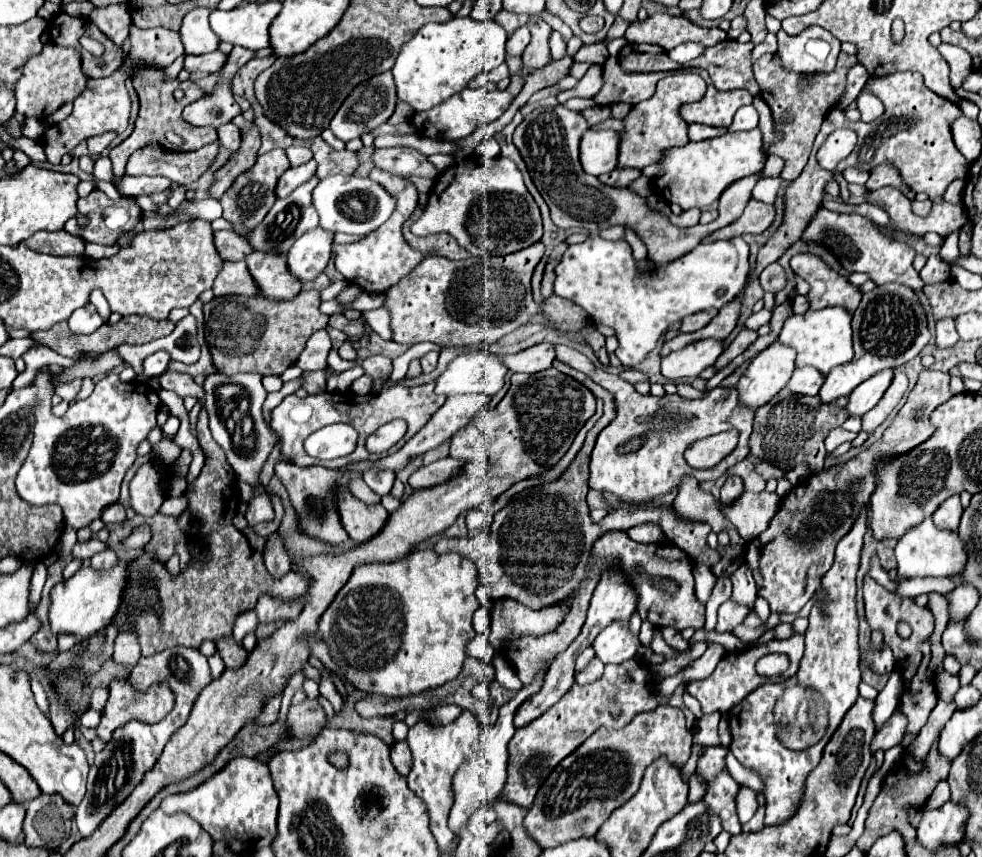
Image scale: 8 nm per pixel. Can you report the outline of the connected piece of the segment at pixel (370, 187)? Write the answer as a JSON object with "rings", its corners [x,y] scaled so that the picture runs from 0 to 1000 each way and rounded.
{"rings":[[[333,205],[319,222],[319,238],[327,252],[327,264],[351,273],[376,273],[384,268],[402,245],[402,231],[378,208],[368,205]]]}

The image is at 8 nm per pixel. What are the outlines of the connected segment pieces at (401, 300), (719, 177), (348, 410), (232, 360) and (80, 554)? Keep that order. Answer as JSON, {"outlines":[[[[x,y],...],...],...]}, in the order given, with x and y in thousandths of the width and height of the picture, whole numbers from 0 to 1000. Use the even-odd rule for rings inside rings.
{"outlines":[[[[547,282],[537,292],[520,299],[500,299],[476,303],[455,303],[451,299],[435,299],[419,320],[402,331],[394,345],[392,357],[398,362],[400,397],[412,404],[425,399],[441,399],[451,406],[471,404],[482,399],[506,399],[510,392],[537,378],[545,366],[559,369],[571,387],[592,385],[602,378],[602,371],[588,355],[563,344],[552,355],[545,355],[541,345],[541,322],[549,308],[555,287]]],[[[767,149],[763,154],[746,154],[736,156],[732,161],[724,161],[720,166],[702,166],[696,173],[683,175],[679,184],[675,184],[677,203],[667,210],[669,224],[673,233],[687,236],[696,245],[700,243],[720,243],[732,233],[736,222],[746,212],[773,203],[779,194],[781,182],[775,175],[775,152]]],[[[443,443],[441,446],[435,446],[435,448],[429,448],[429,450],[412,450],[412,448],[402,448],[394,455],[390,455],[386,462],[382,460],[374,460],[374,462],[364,462],[359,457],[353,457],[353,460],[337,460],[337,457],[327,457],[327,460],[319,460],[319,462],[313,462],[313,464],[302,464],[300,460],[298,462],[292,462],[278,481],[276,481],[276,492],[274,497],[284,506],[286,511],[286,527],[302,544],[329,544],[329,546],[335,546],[335,548],[351,548],[353,544],[362,541],[362,539],[368,539],[368,537],[386,537],[390,532],[396,532],[396,530],[402,529],[419,511],[423,509],[435,492],[437,488],[451,474],[453,469],[453,462],[447,462],[441,457],[443,453]],[[402,488],[408,488],[414,492],[414,504],[412,509],[408,511],[407,516],[404,516],[402,520],[398,522],[394,527],[390,530],[378,530],[374,527],[372,523],[372,513],[376,506],[380,506],[386,497],[402,490]],[[339,492],[351,492],[355,497],[359,497],[364,504],[366,504],[366,518],[364,518],[364,525],[351,534],[343,534],[343,537],[335,537],[335,539],[329,539],[329,537],[323,537],[323,534],[317,534],[311,523],[309,523],[309,516],[315,506],[319,506],[321,502],[329,499],[329,497],[335,497]]],[[[307,338],[296,350],[272,350],[268,345],[225,345],[209,355],[209,397],[223,434],[264,434],[286,439],[298,427],[315,392],[333,380],[333,369],[325,364],[325,338]]],[[[93,628],[91,632],[78,632],[74,637],[74,642],[72,642],[72,649],[80,651],[80,653],[87,653],[87,651],[93,651],[93,646],[97,646],[101,642],[107,642],[107,639],[109,639],[109,635]]]]}

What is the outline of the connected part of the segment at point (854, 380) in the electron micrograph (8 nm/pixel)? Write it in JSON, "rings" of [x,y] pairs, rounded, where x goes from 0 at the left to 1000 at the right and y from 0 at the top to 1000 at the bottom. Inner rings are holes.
{"rings":[[[915,329],[891,334],[887,341],[879,343],[877,355],[869,364],[869,420],[850,427],[842,436],[834,462],[838,464],[838,469],[848,469],[854,462],[867,460],[877,446],[881,446],[889,436],[903,429],[915,429],[930,420],[946,399],[946,394],[948,387],[944,383],[942,359],[938,357],[934,343],[928,336]]]}

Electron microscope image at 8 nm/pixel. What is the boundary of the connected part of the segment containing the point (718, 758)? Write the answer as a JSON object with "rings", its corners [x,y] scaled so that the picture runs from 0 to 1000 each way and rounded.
{"rings":[[[736,870],[718,873],[710,891],[710,903],[714,903],[714,908],[722,917],[716,936],[720,936],[720,940],[724,940],[724,945],[728,945],[728,950],[734,954],[736,968],[748,975],[755,971],[755,959],[748,945],[748,929],[755,917],[744,908],[738,882],[740,873]]]}

